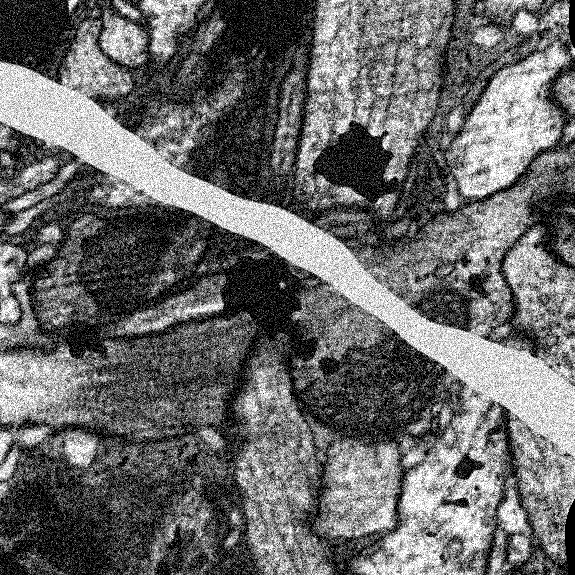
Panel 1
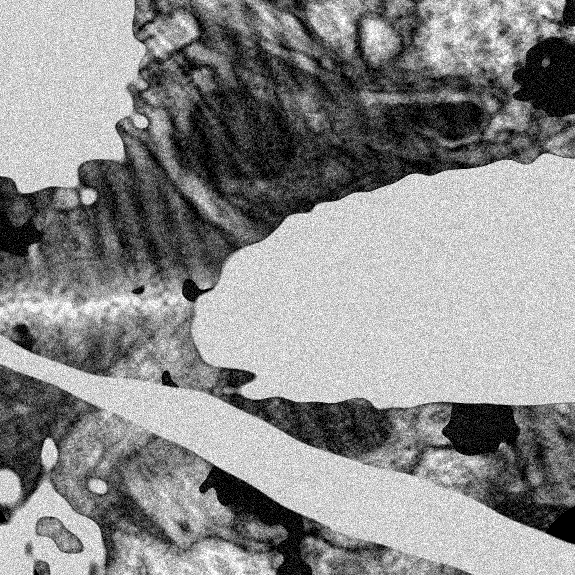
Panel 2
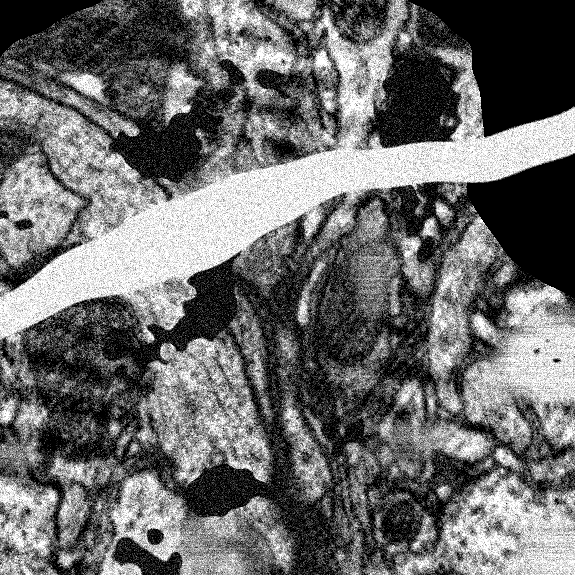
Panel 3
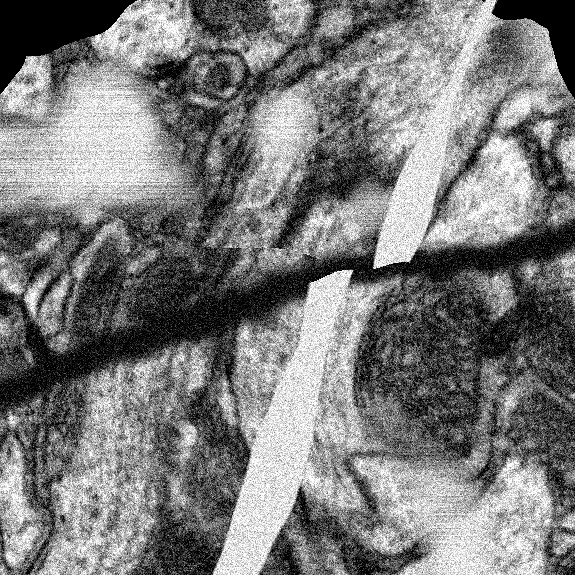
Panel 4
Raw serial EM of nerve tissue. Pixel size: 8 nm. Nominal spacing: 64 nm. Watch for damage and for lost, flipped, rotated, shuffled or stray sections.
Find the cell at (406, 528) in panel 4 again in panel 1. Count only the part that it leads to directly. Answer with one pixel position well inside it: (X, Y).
(360, 489)

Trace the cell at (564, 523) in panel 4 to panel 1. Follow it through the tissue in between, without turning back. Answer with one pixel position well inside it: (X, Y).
(519, 547)

